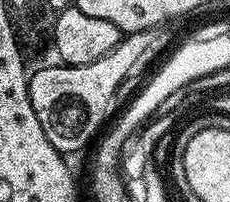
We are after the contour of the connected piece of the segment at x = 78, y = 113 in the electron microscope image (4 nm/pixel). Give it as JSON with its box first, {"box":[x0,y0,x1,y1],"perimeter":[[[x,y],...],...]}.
{"box":[28,27,163,153],"perimeter":[[[159,27],[133,31],[125,34],[120,44],[106,57],[90,65],[74,65],[73,67],[55,65],[56,67],[40,67],[36,72],[31,72],[28,75],[30,105],[34,105],[34,114],[38,117],[38,125],[42,125],[42,133],[46,133],[46,141],[50,141],[50,145],[54,145],[54,149],[58,149],[61,153],[69,153],[68,151],[82,150],[92,138],[95,140],[105,126],[104,118],[111,113],[112,106],[116,103],[116,94],[119,93],[124,78],[151,53],[152,47],[159,45],[162,39],[161,34],[163,32]]]}

